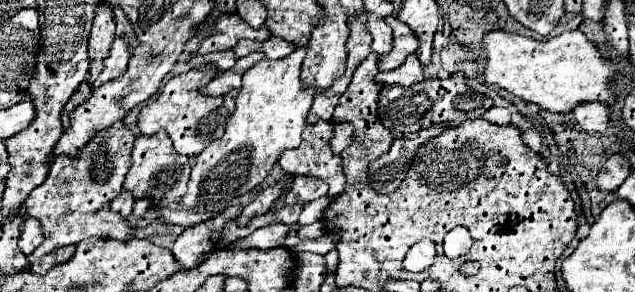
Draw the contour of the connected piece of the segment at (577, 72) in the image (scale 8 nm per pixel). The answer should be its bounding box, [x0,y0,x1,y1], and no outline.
[481,29,617,113]

